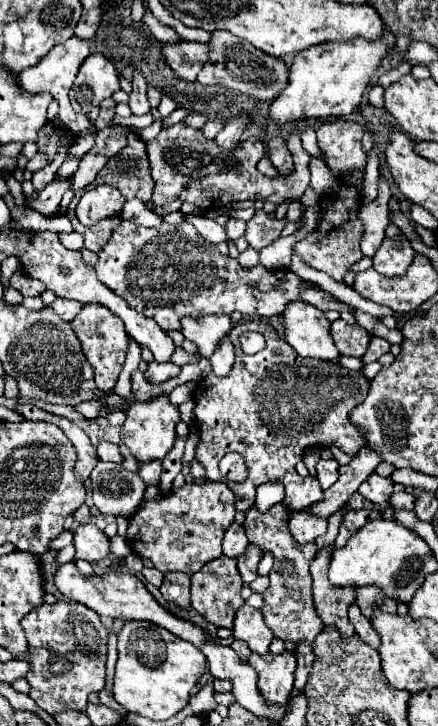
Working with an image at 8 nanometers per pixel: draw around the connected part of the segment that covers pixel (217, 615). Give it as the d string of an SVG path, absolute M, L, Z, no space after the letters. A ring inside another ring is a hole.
M220 556L218 560L212 560L202 566L198 574L192 574L192 608L204 616L214 626L222 628L232 628L234 614L236 610L244 604L240 590L242 590L242 578L236 568L236 558L230 556Z

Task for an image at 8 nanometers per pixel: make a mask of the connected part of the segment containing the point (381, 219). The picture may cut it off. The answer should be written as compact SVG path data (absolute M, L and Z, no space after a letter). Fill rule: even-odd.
M380 176L378 178L378 196L374 202L370 204L364 204L362 210L360 210L360 218L366 226L366 234L362 236L362 254L372 258L374 252L378 250L378 246L382 244L384 240L384 230L386 226L390 224L388 220L388 200L390 200L392 192L390 192L390 186L386 184L386 178Z

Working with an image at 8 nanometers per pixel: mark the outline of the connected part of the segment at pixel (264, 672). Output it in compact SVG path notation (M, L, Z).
M286 650L282 654L250 654L248 664L258 672L258 688L268 704L286 704L294 684L296 654Z

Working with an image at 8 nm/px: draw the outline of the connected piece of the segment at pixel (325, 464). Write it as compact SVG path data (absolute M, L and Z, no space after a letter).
M318 460L316 478L324 490L332 486L338 480L338 462L336 460Z

